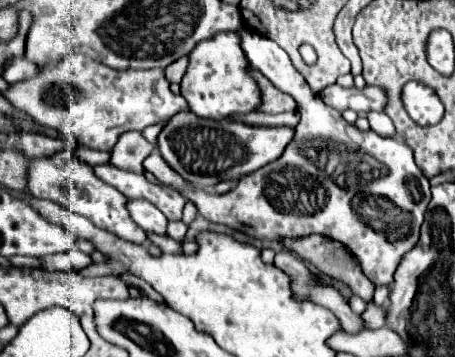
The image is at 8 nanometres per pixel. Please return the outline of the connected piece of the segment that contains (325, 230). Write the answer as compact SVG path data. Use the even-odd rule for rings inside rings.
M240 28L240 48L248 64L260 70L276 88L300 102L300 124L296 138L284 154L268 166L246 174L226 194L208 194L184 182L154 150L144 166L162 184L182 192L210 222L232 226L234 216L256 228L258 238L280 240L282 236L324 234L344 242L362 264L364 274L376 284L390 284L402 256L418 242L418 232L430 202L430 182L416 166L412 150L404 140L382 138L376 132L360 132L342 114L326 106L318 94L308 90L304 76L292 66L288 54L268 38Z

